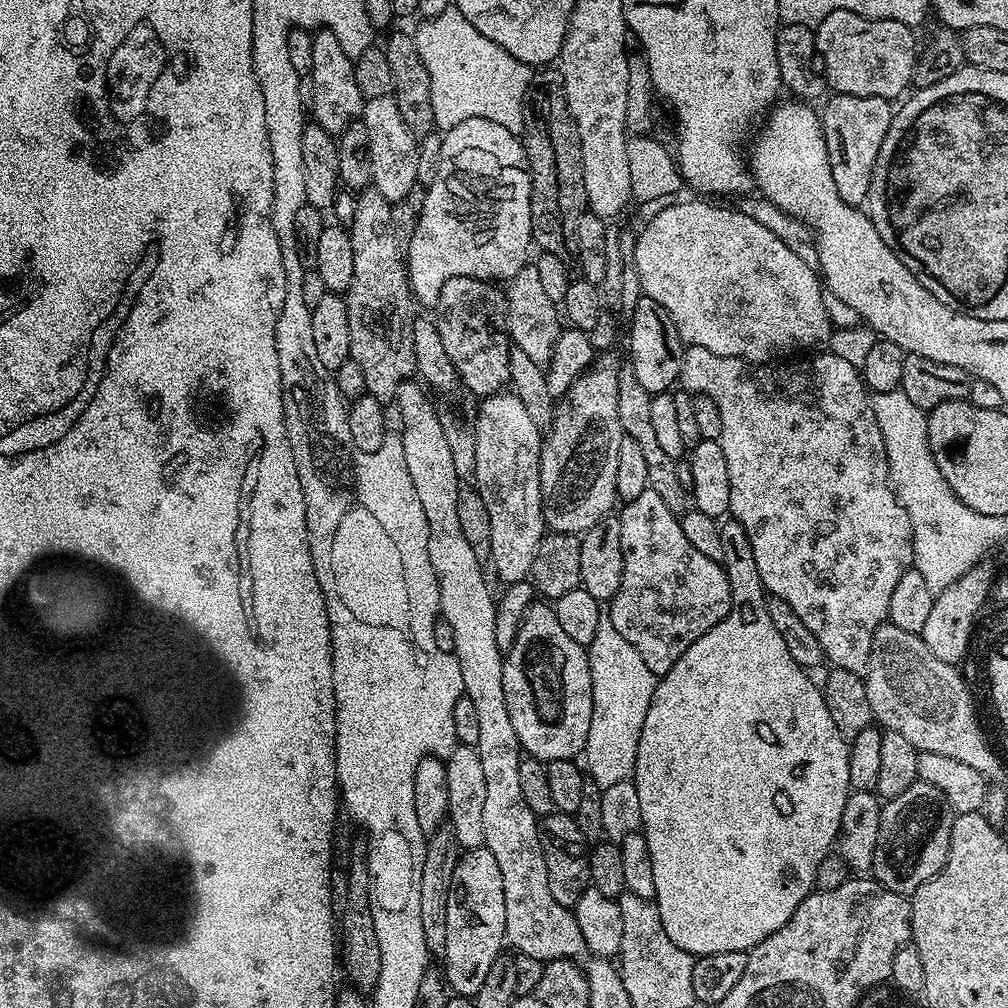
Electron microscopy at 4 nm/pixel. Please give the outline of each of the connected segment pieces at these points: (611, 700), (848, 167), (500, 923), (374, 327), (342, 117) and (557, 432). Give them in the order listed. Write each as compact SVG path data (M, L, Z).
M607 610L598 614L598 630L586 651L592 679L592 713L582 760L587 775L603 790L629 779L636 771L638 738L642 738L642 722L646 722L646 710L650 710L658 677L642 662L638 650L614 630Z
M832 94L823 104L824 112L822 108L819 113L820 125L826 138L826 154L830 158L830 174L834 174L834 186L838 186L842 202L863 205L870 194L878 150L882 150L882 142L886 142L886 130L890 130L894 115L893 101L873 96Z
M470 848L463 855L461 860L455 861L452 888L446 902L446 950L442 957L442 975L455 995L475 998L478 990L482 990L482 981L490 966L494 966L494 958L502 954L503 948L500 947L506 944L506 894L502 890L502 870L498 870L498 862L488 848Z
M371 186L363 189L355 199L356 209L350 225L354 246L354 282L350 282L346 293L350 358L362 368L363 391L375 400L392 402L400 384L416 372L412 337L414 297L408 285L405 257L394 238L393 201L382 198L382 194Z
M321 28L313 35L312 49L310 50L312 71L312 116L311 119L320 128L338 134L363 113L365 98L355 81L354 61L348 57L346 50L342 50L342 42L334 38L328 28Z
M604 354L570 386L568 393L555 405L552 423L540 445L540 489L544 503L544 522L551 531L583 534L594 522L617 507L618 446L624 431L618 418L618 378L621 365L612 354Z

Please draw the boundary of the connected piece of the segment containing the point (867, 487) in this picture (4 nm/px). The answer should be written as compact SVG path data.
M688 346L685 347L682 358L679 383L683 391L689 394L714 398L718 406L718 414L722 414L722 434L719 441L722 454L726 454L726 467L730 473L728 510L731 519L737 520L750 538L756 563L755 575L762 578L765 589L771 595L782 598L782 602L789 604L794 614L802 618L802 623L813 632L814 638L818 638L818 644L822 646L829 665L850 670L850 674L858 674L863 678L868 672L874 630L878 630L878 626L888 620L890 594L894 594L894 586L898 586L898 578L902 578L902 574L913 567L913 563L910 518L902 502L898 502L896 491L892 488L892 480L888 477L886 446L882 442L882 430L878 430L876 410L869 403L870 393L864 387L864 379L860 377L859 367L855 363L851 364L844 356L835 356L832 350L821 351L811 358L796 358L791 362L751 364L742 358L710 354L706 346Z

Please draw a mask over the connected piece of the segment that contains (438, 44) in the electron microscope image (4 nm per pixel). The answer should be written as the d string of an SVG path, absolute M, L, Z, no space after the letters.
M455 6L442 10L442 14L425 19L424 25L414 32L418 54L430 76L430 102L434 108L435 127L442 132L452 129L468 118L488 118L505 126L506 130L519 135L524 127L524 95L532 82L533 69L518 62L512 54L502 50L498 42L490 42L486 34L478 34L474 26Z

